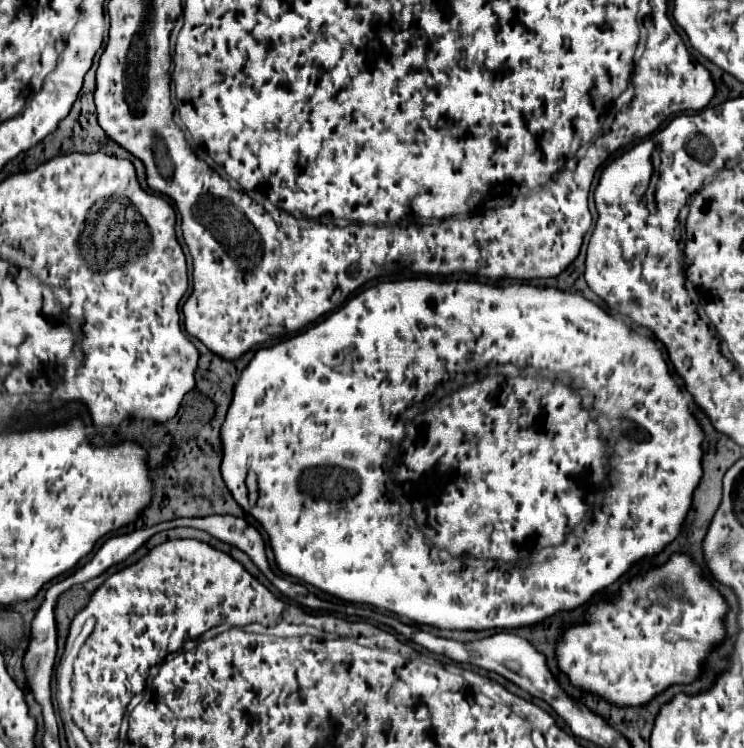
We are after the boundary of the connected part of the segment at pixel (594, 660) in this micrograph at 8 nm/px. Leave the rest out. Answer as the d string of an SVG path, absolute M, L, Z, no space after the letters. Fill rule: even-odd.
M673 555L665 565L657 567L657 569L651 569L651 571L643 573L641 577L635 577L631 583L625 583L621 587L621 595L615 597L613 601L593 605L591 621L585 627L571 627L571 629L567 629L563 633L563 637L561 637L561 641L557 643L557 651L555 651L557 659L559 659L559 669L569 675L573 685L581 687L587 693L595 693L595 695L607 699L609 703L615 703L615 705L643 705L643 703L651 701L657 693L667 689L669 685L675 685L675 683L693 683L699 677L701 663L705 661L707 653L725 637L725 627L723 627L723 615L725 613L727 613L725 599L719 595L717 589L711 587L711 583L707 579L701 577L701 569L695 565L695 561L689 555Z

